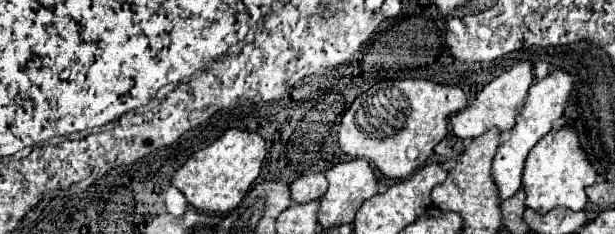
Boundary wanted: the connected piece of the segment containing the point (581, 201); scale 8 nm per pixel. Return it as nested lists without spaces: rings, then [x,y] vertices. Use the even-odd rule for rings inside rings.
[[[563,126],[555,132],[549,132],[533,146],[525,160],[523,172],[523,190],[527,192],[527,208],[537,210],[539,214],[547,214],[549,210],[563,206],[567,210],[583,210],[587,204],[585,188],[591,186],[597,178],[597,170],[587,160],[585,150],[581,148],[579,134],[573,126]]]

